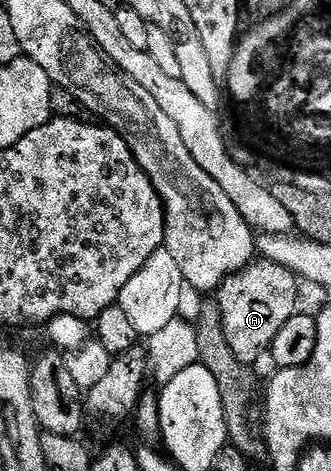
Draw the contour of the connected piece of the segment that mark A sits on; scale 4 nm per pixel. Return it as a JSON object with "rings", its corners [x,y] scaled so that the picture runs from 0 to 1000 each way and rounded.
{"rings":[[[789,548],[668,599],[659,643],[671,658],[671,701],[683,701],[683,726],[695,726],[707,760],[761,777],[770,764],[813,754],[840,701],[894,669],[903,603],[906,594],[876,573]]]}

